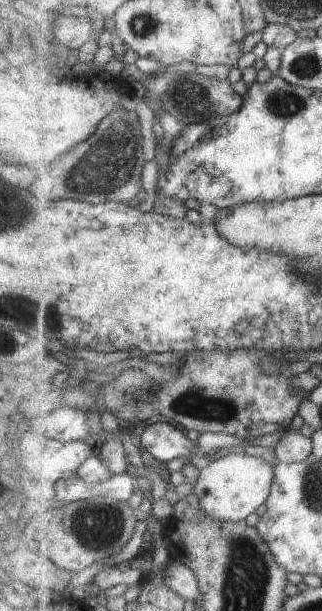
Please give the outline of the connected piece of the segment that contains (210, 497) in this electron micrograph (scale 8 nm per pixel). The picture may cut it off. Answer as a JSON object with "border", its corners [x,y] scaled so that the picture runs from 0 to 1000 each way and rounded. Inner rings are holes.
{"border":[[[730,733],[702,748],[630,761],[621,786],[599,795],[599,809],[621,815],[643,841],[671,853],[748,856],[773,848],[773,841],[798,838],[801,828],[832,822],[854,784],[857,763],[835,763],[817,753]]]}

